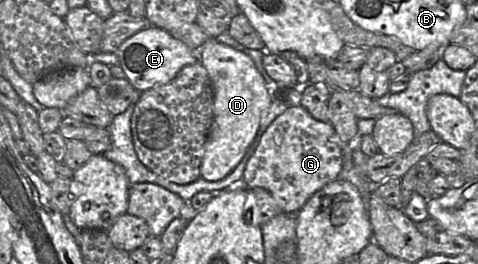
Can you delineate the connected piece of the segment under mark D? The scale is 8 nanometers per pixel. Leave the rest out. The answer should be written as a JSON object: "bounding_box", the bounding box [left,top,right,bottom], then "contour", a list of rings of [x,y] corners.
{"bounding_box":[197,39,272,181],"contour":[[[209,39],[197,54],[210,77],[214,96],[214,116],[201,162],[201,177],[207,181],[219,181],[243,159],[272,98],[264,78],[249,55],[216,39]]]}

